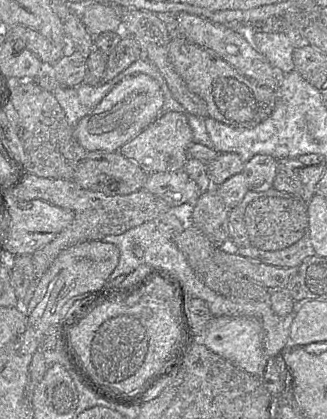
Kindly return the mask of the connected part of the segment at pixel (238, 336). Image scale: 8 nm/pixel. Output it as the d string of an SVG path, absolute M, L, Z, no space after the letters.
M250 316L213 317L205 328L201 342L220 357L261 379L266 366L263 350L263 330L260 322Z

